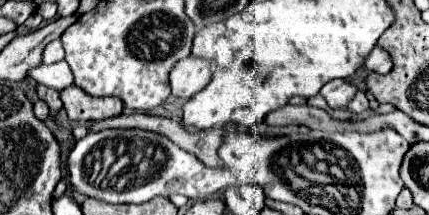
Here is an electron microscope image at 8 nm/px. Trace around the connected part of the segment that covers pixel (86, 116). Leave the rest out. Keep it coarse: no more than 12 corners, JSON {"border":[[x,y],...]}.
{"border":[[71,85],[61,91],[73,121],[117,117],[123,101],[91,97]]}

